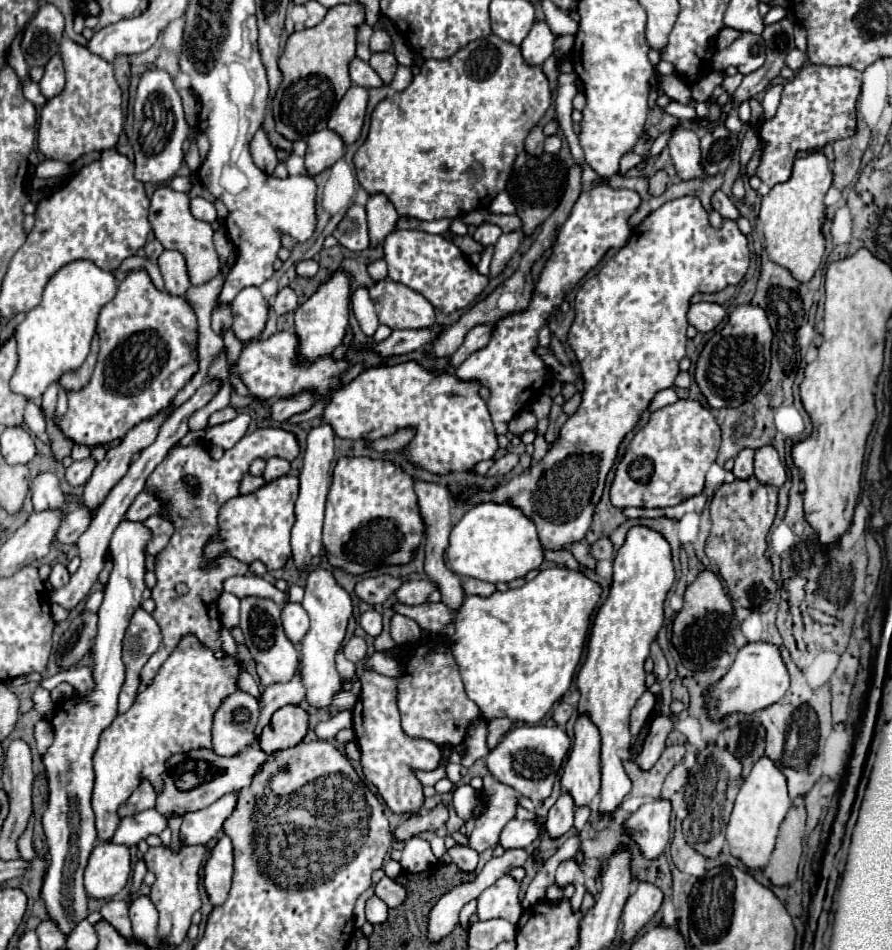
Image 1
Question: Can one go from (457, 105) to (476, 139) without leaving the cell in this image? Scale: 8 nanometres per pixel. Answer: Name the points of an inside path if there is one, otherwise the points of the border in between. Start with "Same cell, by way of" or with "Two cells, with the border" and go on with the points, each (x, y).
Same cell, by way of (477, 134)

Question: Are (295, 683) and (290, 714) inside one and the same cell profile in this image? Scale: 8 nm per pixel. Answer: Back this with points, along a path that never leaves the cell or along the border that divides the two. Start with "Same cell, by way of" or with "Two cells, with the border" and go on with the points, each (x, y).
Two cells, with the border (257, 739), (260, 738), (262, 730), (269, 724), (275, 711), (285, 707), (285, 705), (298, 705)

